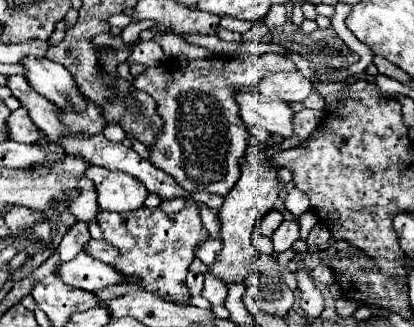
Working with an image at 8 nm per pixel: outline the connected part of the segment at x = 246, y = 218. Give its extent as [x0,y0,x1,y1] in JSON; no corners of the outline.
[207,145,297,289]

